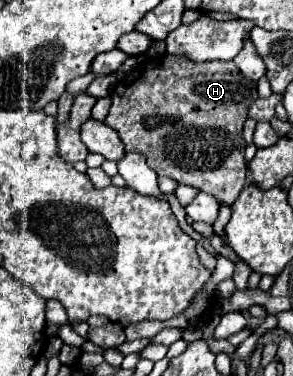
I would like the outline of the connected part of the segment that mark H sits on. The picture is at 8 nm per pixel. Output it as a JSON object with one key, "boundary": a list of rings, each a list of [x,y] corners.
{"boundary":[[[162,56],[158,62],[148,62],[140,68],[138,78],[134,82],[118,84],[112,88],[112,98],[122,98],[120,104],[112,104],[106,124],[120,134],[126,152],[140,152],[146,156],[148,166],[158,176],[168,176],[178,180],[180,184],[188,184],[200,188],[206,194],[218,198],[220,204],[232,204],[246,182],[246,162],[242,140],[242,126],[248,118],[248,106],[258,98],[256,84],[246,80],[238,72],[234,62],[188,62],[180,56]]]}

